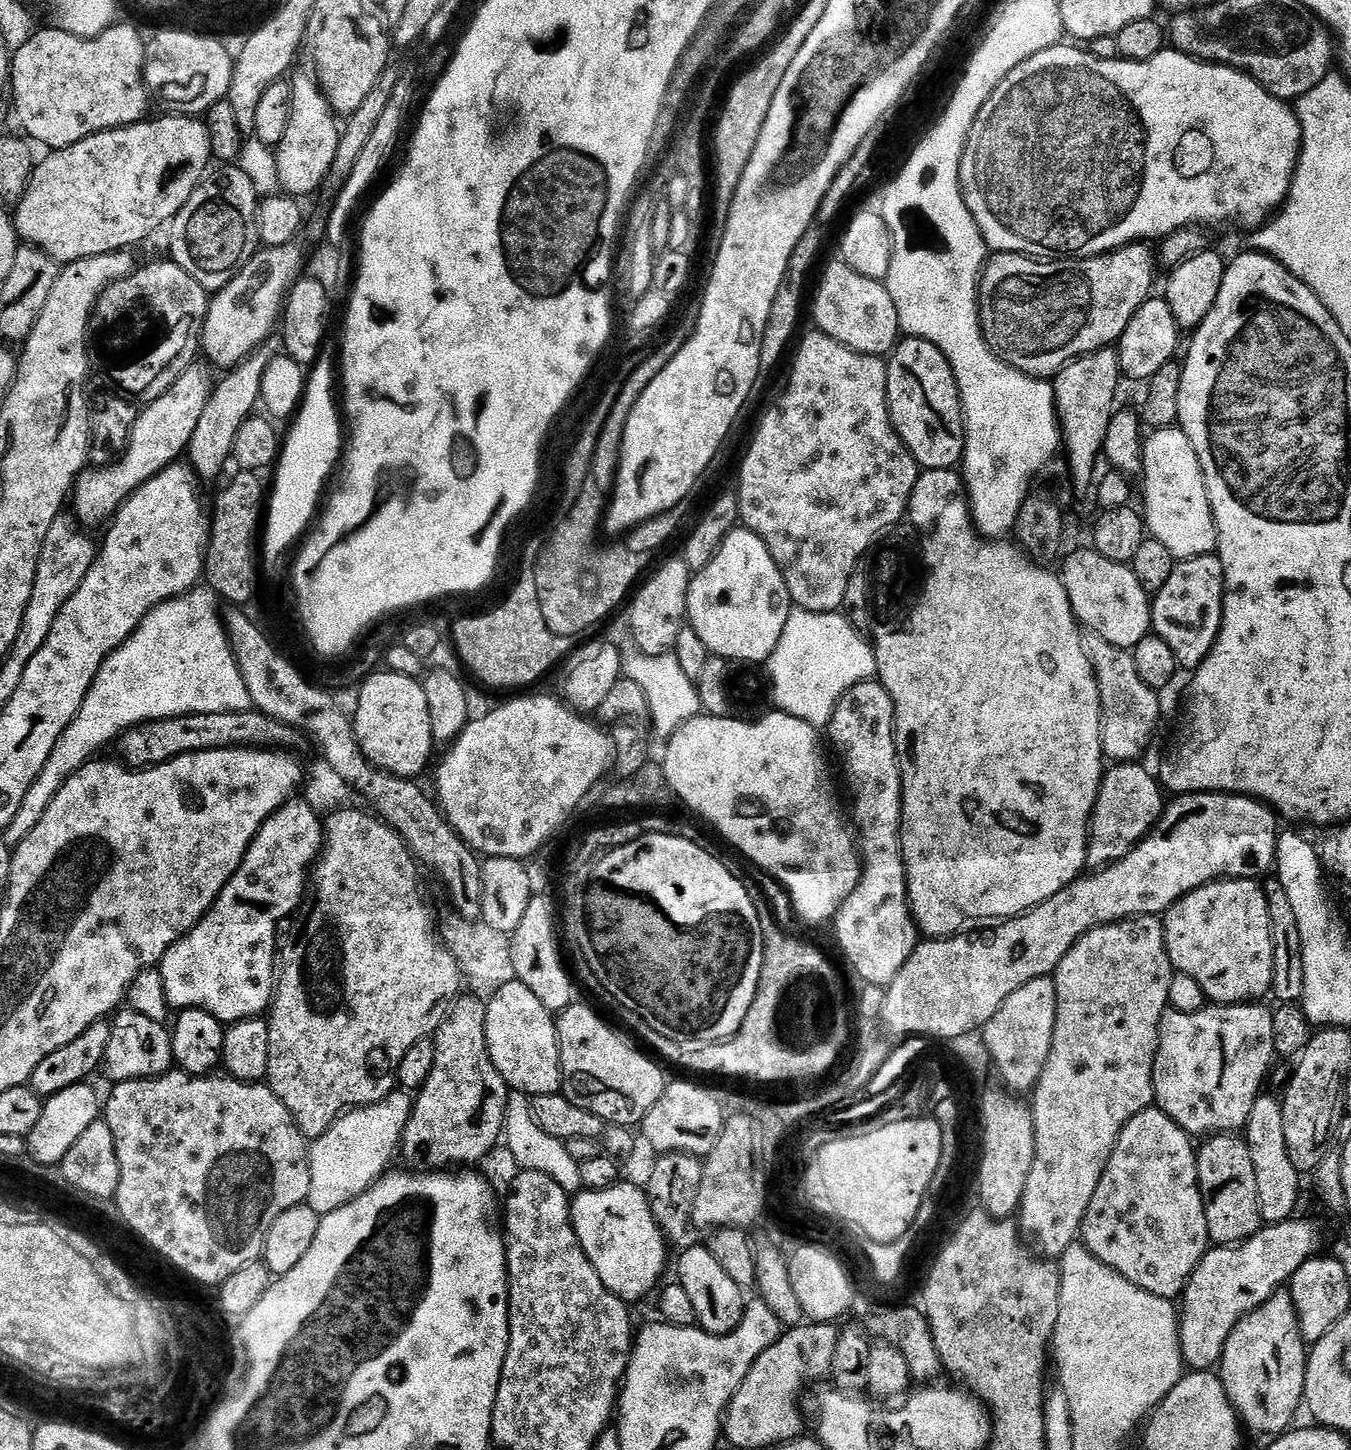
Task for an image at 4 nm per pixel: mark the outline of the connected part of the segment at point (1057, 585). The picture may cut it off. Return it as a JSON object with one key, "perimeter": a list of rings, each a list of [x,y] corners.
{"perimeter":[[[946,470],[921,471],[916,477],[912,497],[908,499],[907,519],[917,528],[919,539],[928,543],[926,554],[932,564],[928,596],[916,612],[916,620],[900,636],[880,636],[876,654],[876,676],[890,694],[896,711],[896,757],[900,763],[902,822],[900,853],[908,883],[908,908],[916,927],[925,937],[947,938],[961,931],[964,916],[968,920],[1003,922],[1029,912],[1042,902],[1054,898],[1066,886],[1079,880],[1088,862],[1088,822],[1098,798],[1100,777],[1106,771],[1104,747],[1100,744],[1100,691],[1092,667],[1080,645],[1081,629],[1072,613],[1070,598],[1055,571],[1033,564],[1008,542],[983,542],[974,529],[968,497],[961,473]]]}

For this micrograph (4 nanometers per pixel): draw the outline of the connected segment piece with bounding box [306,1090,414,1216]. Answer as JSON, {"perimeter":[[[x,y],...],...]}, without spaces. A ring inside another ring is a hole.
{"perimeter":[[[397,1090],[382,1098],[377,1104],[366,1104],[363,1108],[353,1108],[337,1116],[317,1140],[311,1141],[308,1161],[310,1162],[310,1194],[307,1203],[320,1216],[330,1214],[346,1206],[354,1198],[367,1192],[381,1176],[389,1171],[388,1163],[398,1156],[400,1139],[406,1130],[406,1122],[412,1113],[414,1100],[407,1091]]]}

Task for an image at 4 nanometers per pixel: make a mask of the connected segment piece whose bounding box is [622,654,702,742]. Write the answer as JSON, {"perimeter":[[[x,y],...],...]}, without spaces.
{"perimeter":[[[634,654],[629,660],[627,657],[623,661],[622,672],[627,679],[638,682],[638,686],[642,686],[642,694],[646,694],[648,703],[647,715],[652,716],[650,732],[657,741],[660,739],[660,742],[667,742],[687,720],[693,720],[701,715],[697,685],[692,678],[686,676],[674,654],[658,657]]]}

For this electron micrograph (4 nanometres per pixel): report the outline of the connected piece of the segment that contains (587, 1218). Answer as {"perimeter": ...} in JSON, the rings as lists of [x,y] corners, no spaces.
{"perimeter":[[[617,1182],[606,1189],[584,1190],[571,1201],[570,1209],[572,1229],[606,1290],[622,1301],[633,1302],[642,1299],[652,1287],[655,1289],[661,1283],[665,1237],[652,1217],[643,1187]]]}

